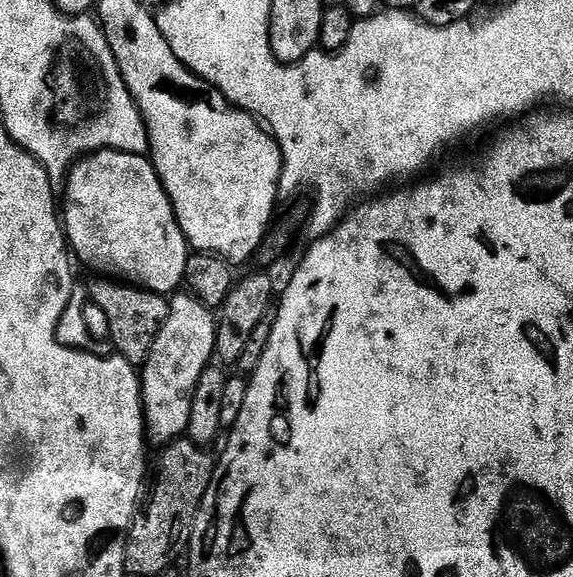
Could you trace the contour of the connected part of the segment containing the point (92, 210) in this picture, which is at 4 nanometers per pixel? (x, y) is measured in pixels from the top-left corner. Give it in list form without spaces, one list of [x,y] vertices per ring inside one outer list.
[[[94,151],[92,155],[80,158],[75,166],[71,168],[65,180],[65,186],[67,186],[67,196],[64,199],[62,196],[61,199],[61,222],[70,250],[78,262],[80,259],[85,266],[96,267],[99,270],[96,272],[102,273],[104,276],[114,277],[116,280],[126,281],[134,286],[143,287],[146,291],[155,291],[158,295],[170,296],[184,286],[183,274],[187,264],[189,244],[187,238],[183,236],[183,230],[173,213],[173,205],[161,185],[159,175],[155,172],[155,166],[152,165],[147,155],[134,155],[124,151]]]

